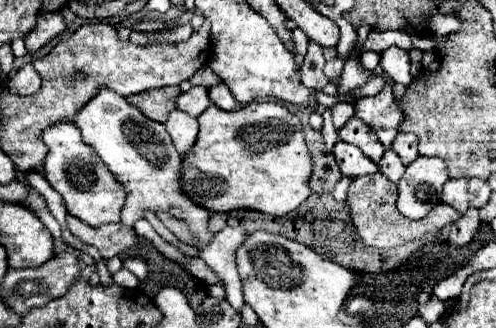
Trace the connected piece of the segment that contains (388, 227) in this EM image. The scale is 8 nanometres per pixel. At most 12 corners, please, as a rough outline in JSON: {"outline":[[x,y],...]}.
{"outline":[[354,177],[352,223],[370,247],[398,247],[460,215],[438,203],[412,221],[396,209],[396,183]]}

